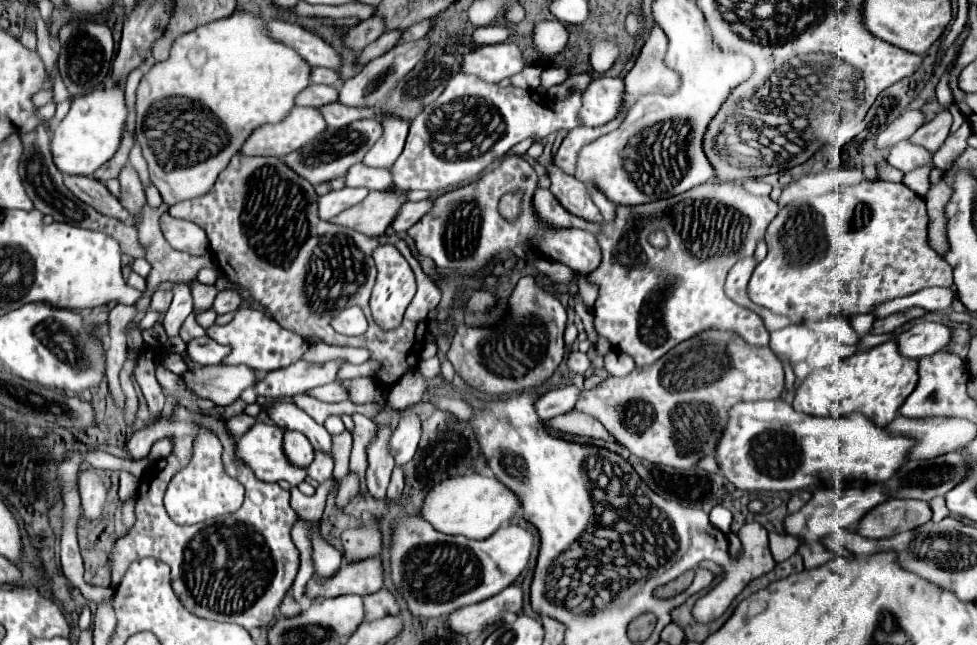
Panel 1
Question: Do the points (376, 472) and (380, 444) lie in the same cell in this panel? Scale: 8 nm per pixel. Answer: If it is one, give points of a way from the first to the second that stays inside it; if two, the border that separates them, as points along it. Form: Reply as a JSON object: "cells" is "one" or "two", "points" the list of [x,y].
{"cells":"one","points":[[377,460]]}

